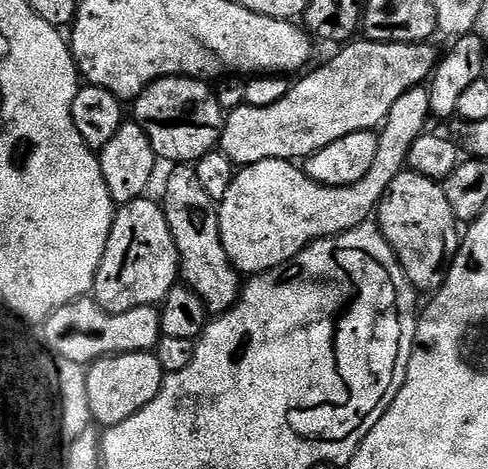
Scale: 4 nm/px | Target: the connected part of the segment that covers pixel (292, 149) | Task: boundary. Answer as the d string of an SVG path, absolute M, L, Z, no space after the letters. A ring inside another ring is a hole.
M355 39L343 44L339 48L342 50L327 65L320 66L315 73L307 72L299 76L291 84L288 95L280 99L280 103L272 103L272 107L252 107L245 104L238 109L229 110L222 123L220 152L228 155L228 159L232 159L238 167L268 159L298 163L311 157L316 151L328 147L328 143L344 139L344 135L352 135L365 129L377 130L392 111L392 103L396 103L396 99L404 95L404 91L419 88L433 74L440 60L440 53L432 46L430 43L391 45L388 41L365 39Z

